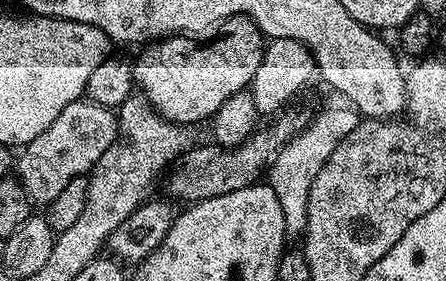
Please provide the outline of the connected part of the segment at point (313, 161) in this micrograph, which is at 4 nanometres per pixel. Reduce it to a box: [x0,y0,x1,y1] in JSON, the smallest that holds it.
[267,106,358,236]

